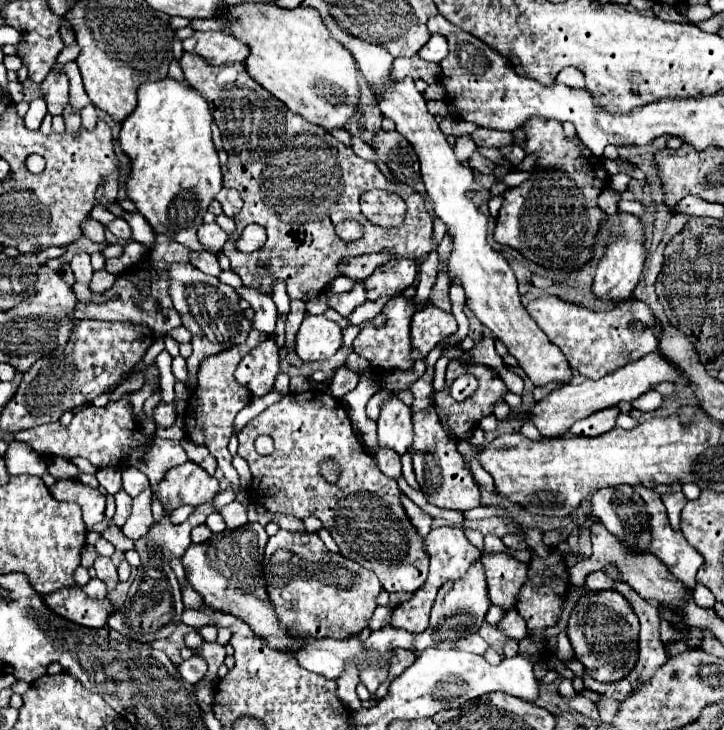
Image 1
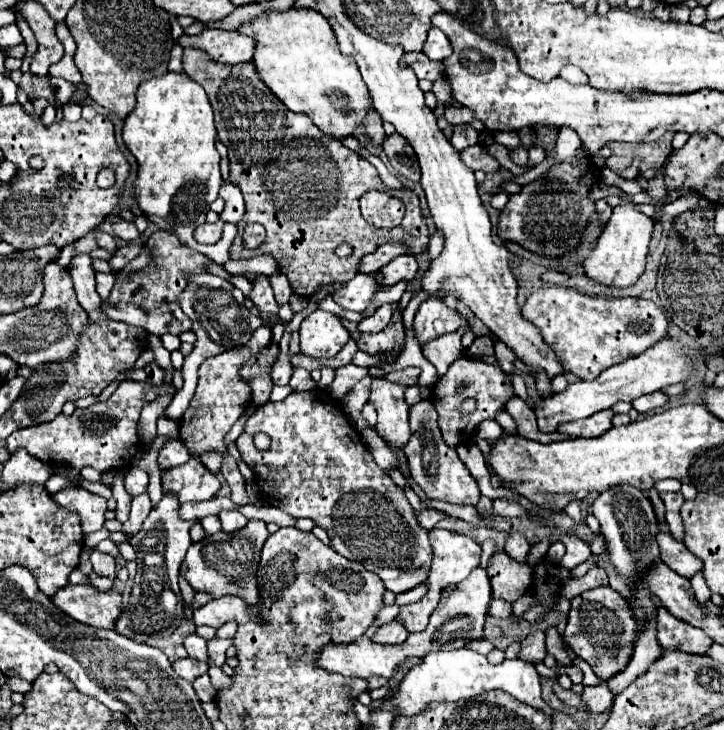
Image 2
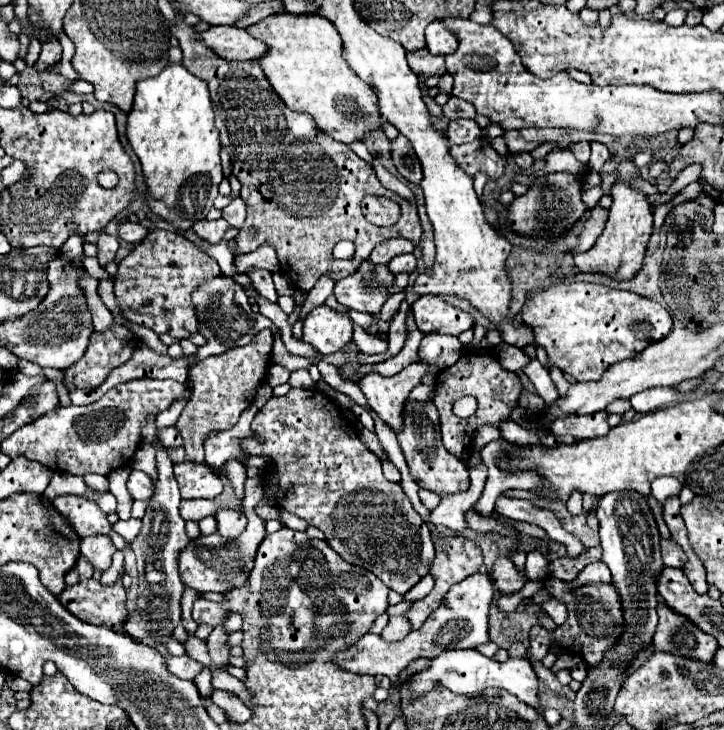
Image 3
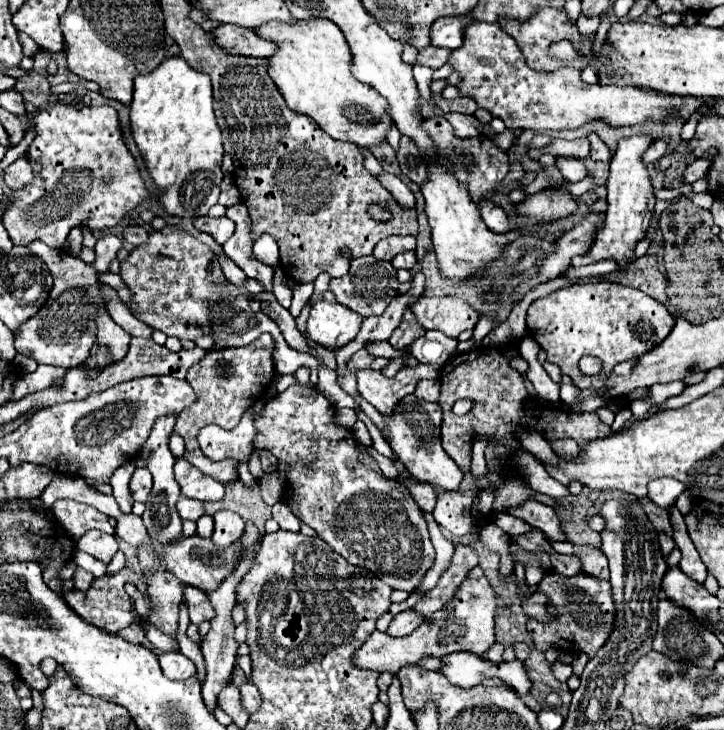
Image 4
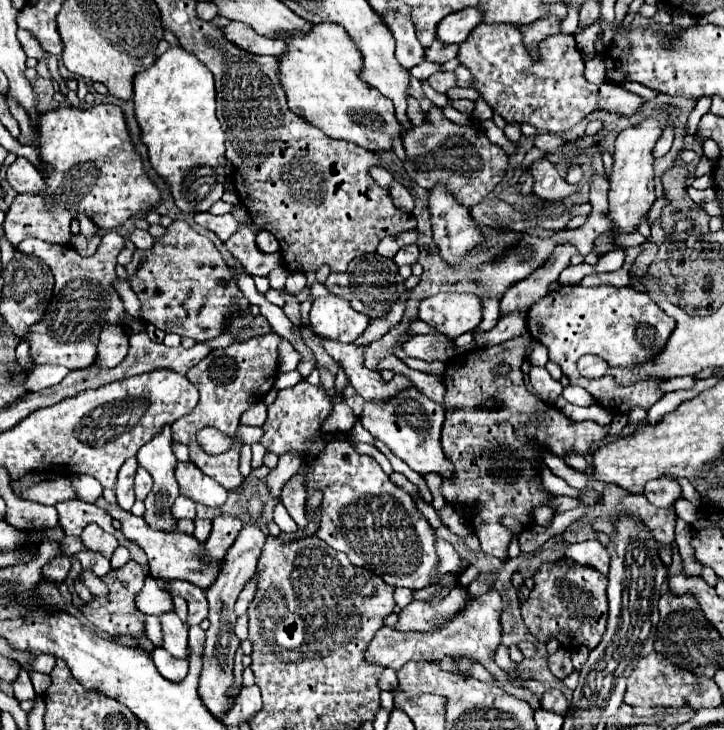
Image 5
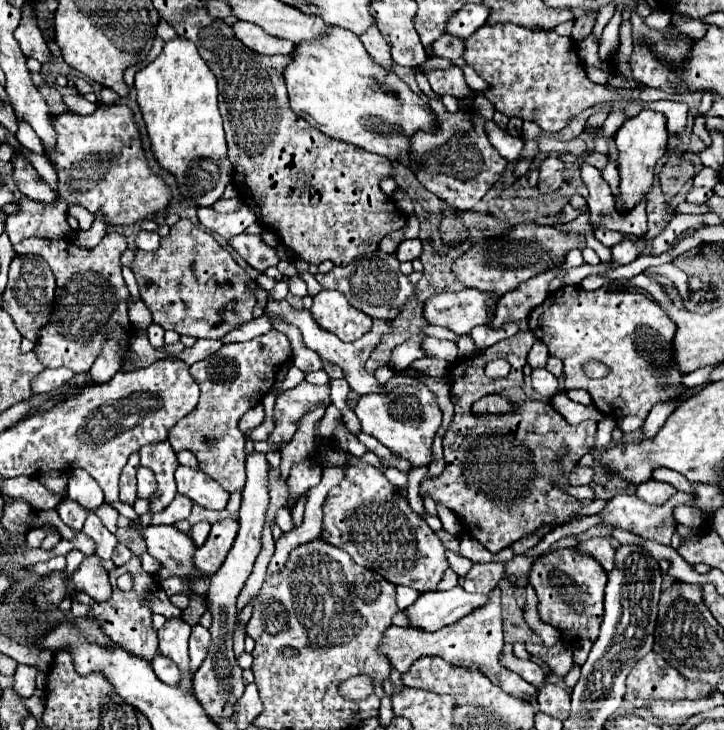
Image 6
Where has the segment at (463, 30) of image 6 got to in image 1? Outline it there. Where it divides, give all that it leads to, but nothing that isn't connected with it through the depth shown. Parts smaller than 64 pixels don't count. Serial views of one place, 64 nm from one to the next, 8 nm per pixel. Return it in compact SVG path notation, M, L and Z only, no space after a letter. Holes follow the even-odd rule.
M430 36L428 44L418 52L420 58L428 60L428 62L440 62L444 56L448 54L448 44L446 44L446 38L444 36Z

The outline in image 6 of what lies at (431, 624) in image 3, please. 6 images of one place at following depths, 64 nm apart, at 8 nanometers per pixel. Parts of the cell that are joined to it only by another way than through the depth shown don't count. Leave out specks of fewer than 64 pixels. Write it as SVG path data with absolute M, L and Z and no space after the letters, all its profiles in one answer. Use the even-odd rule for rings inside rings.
M494 588L488 594L488 602L480 608L474 610L472 614L460 618L460 622L454 622L450 626L444 626L436 632L424 632L424 630L416 630L416 628L398 628L398 626L390 626L384 632L382 644L380 644L380 654L384 654L384 658L390 658L392 668L396 668L398 672L406 672L410 668L410 664L422 656L440 656L446 662L474 662L482 668L482 672L502 690L506 690L512 696L518 698L528 698L530 694L536 694L534 686L524 682L524 678L520 678L518 674L506 670L500 662L498 656L502 652L502 608L500 608L500 588Z

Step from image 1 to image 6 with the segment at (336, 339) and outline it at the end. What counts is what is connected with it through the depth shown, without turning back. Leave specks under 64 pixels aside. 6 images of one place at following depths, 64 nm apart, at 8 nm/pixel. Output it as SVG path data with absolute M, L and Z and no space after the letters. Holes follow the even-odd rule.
M322 290L316 294L310 314L320 328L336 334L344 342L354 342L372 328L372 318L356 310L344 294L336 290Z

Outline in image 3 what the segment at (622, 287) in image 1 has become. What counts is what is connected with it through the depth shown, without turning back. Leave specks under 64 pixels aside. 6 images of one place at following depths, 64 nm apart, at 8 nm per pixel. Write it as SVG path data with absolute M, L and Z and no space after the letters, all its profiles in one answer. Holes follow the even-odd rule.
M632 160L620 164L618 176L620 176L620 182L616 182L614 188L610 190L610 196L614 202L610 206L610 218L606 222L604 232L588 252L576 254L574 262L586 274L604 274L616 280L630 280L642 268L642 260L652 234L652 212L648 210L650 202L646 200L646 194L630 188L630 180L638 178L636 164Z

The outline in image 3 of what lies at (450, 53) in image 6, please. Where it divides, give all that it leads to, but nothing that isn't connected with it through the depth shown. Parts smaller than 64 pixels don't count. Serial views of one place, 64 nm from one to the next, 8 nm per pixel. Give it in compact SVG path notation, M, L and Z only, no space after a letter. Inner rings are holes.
M426 48L416 50L416 52L408 52L406 58L408 58L410 68L412 68L418 76L422 76L422 78L446 74L444 58L442 58L442 56L432 56L432 54L428 54Z

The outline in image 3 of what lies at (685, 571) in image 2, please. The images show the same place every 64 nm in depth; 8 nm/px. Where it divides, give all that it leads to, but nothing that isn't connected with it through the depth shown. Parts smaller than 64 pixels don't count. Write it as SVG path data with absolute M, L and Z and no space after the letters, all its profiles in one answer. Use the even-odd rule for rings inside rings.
M660 540L660 548L662 548L662 554L664 554L664 566L684 570L684 566L688 564L688 556L684 554L684 550L680 550L680 546L676 546L676 542Z

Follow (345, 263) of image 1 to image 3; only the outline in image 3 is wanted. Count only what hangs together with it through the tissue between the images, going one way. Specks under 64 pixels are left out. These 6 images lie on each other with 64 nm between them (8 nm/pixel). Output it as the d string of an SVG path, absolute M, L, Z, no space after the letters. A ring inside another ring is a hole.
M396 238L396 240L384 240L384 242L380 242L372 250L372 254L368 256L368 260L372 264L388 264L394 256L398 256L398 254L410 254L412 250L414 250L412 242L406 242L406 240L400 240L400 238Z

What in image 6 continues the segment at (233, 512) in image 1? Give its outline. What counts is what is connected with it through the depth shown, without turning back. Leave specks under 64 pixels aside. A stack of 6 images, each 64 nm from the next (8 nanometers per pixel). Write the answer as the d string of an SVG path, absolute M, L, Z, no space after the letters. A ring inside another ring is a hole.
M224 518L224 520L218 520L212 524L208 540L204 542L204 546L200 546L196 550L196 556L194 556L194 564L204 574L212 576L218 572L228 550L232 548L236 530L238 530L238 520L234 520L234 518Z

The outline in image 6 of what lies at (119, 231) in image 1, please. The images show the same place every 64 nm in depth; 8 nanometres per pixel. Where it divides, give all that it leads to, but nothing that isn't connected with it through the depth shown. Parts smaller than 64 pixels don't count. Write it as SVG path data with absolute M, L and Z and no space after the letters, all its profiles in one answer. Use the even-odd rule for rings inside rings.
M140 230L136 236L136 246L140 250L156 250L160 246L160 236L156 232L144 232Z

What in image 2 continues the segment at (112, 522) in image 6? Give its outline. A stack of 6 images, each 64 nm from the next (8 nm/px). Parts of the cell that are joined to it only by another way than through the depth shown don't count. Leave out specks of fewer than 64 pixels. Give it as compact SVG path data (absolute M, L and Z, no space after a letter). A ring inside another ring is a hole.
M72 486L72 490L60 490L60 494L54 494L52 498L60 506L74 508L78 512L84 534L100 530L106 522L106 518L104 518L106 500L102 496L96 496L96 494L88 492L82 486L80 486L80 490L76 490L76 486Z

